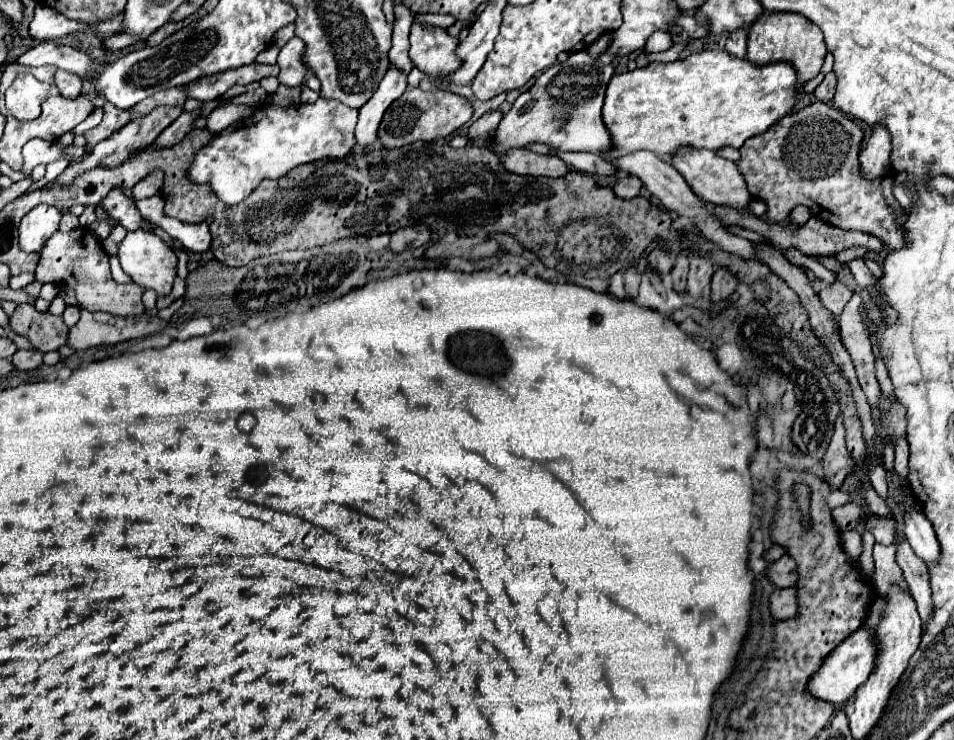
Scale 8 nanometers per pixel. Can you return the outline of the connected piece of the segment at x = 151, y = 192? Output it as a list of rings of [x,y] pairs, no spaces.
[[[155,171],[152,175],[148,175],[146,179],[142,179],[134,189],[132,195],[134,199],[146,199],[146,197],[154,197],[159,194],[163,185],[163,173]]]

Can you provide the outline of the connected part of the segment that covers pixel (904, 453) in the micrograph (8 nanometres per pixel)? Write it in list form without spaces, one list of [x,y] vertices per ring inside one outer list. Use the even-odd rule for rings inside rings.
[[[900,437],[896,441],[896,449],[894,449],[894,469],[902,477],[908,475],[908,441],[904,437]]]

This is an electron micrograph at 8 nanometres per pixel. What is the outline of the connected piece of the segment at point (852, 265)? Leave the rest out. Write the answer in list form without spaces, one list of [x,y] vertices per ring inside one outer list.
[[[852,259],[852,261],[848,261],[848,269],[852,271],[852,275],[854,275],[854,279],[856,279],[856,283],[862,287],[862,289],[866,289],[870,295],[876,295],[876,291],[872,289],[872,285],[876,283],[876,279],[872,277],[872,273],[868,271],[868,267],[866,267],[866,263],[864,263],[864,259]]]

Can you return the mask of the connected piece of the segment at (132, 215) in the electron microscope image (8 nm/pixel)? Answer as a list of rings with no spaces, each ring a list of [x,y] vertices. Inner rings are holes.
[[[112,189],[104,201],[100,201],[102,209],[106,211],[109,219],[116,221],[126,231],[136,231],[136,229],[144,229],[144,231],[154,231],[154,223],[148,221],[148,227],[144,227],[144,217],[140,215],[140,211],[136,209],[134,201],[128,199],[120,189]]]

